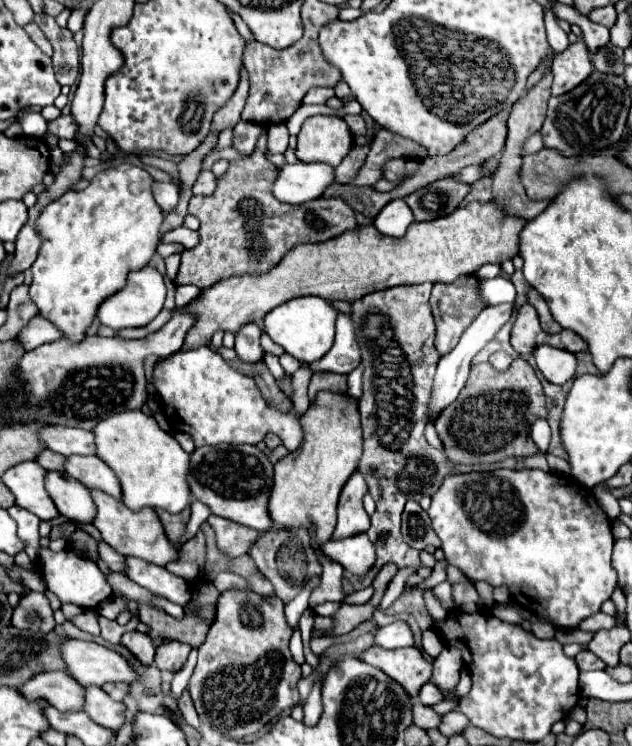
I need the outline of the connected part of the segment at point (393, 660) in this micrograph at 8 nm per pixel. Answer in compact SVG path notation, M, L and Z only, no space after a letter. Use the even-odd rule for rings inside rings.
M371 646L367 652L363 652L363 660L399 682L411 698L419 694L421 686L429 682L429 676L433 672L433 660L427 660L425 654L415 646L397 650Z

